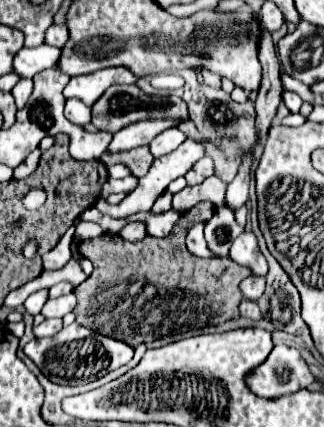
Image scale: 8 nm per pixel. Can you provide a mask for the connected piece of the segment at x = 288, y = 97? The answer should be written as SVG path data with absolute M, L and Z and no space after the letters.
M288 89L282 91L282 101L286 103L286 107L288 107L292 113L298 113L298 109L300 109L300 105L302 105L302 99L300 99L294 91L288 91Z

